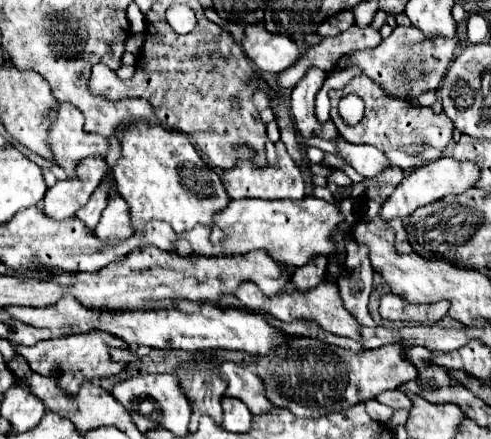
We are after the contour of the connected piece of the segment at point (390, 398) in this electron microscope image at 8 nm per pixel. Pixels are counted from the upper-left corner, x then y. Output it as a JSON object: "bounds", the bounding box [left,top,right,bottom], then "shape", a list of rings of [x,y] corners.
{"bounds":[375,389,411,409],"shape":[[[397,389],[395,391],[383,391],[375,399],[383,405],[389,405],[391,409],[409,409],[411,407],[411,401],[407,399],[407,395],[397,391]]]}

